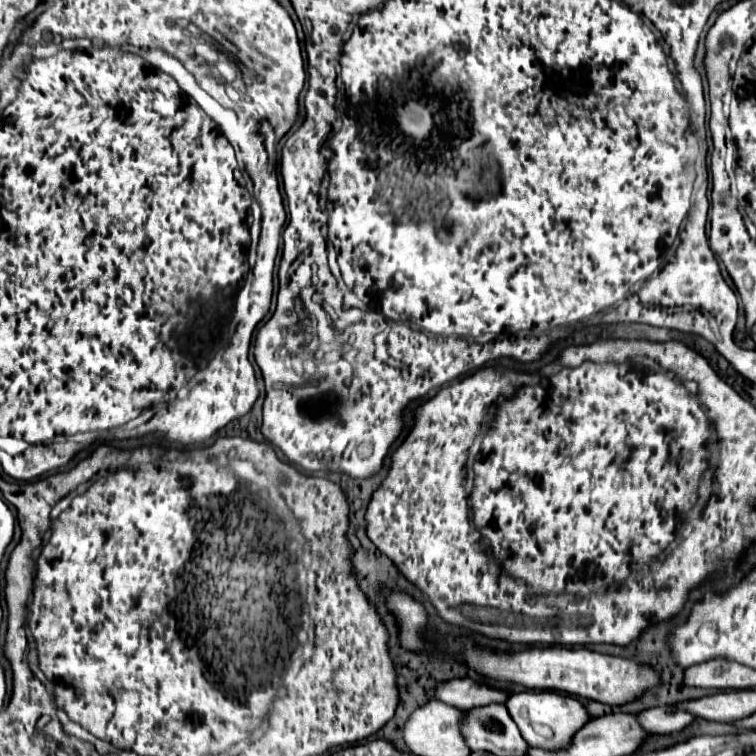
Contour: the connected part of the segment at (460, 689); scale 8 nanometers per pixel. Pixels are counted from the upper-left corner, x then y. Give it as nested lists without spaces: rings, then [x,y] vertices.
[[[451,679],[435,687],[435,699],[457,709],[471,709],[487,703],[505,703],[507,693],[479,685],[473,679]]]

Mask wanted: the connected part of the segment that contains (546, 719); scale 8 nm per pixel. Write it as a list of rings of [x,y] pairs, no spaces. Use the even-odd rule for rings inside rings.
[[[521,691],[521,693],[509,695],[505,707],[507,707],[511,719],[517,723],[523,739],[531,747],[539,747],[539,749],[547,749],[547,751],[567,747],[567,743],[571,741],[571,735],[583,723],[589,721],[587,711],[583,711],[583,705],[577,699],[573,699],[569,695],[553,693],[553,691]]]

